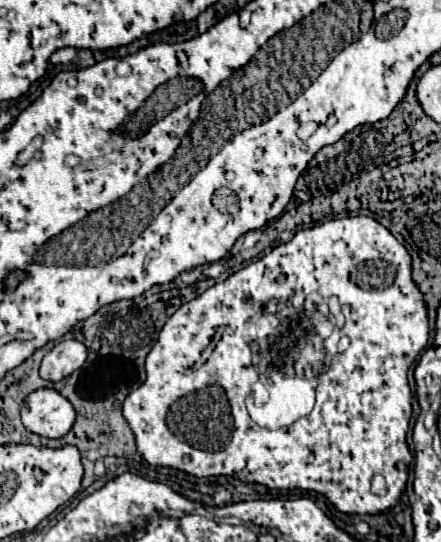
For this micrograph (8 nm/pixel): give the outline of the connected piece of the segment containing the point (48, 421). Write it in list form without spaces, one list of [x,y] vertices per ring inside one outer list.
[[[41,388],[25,398],[21,422],[29,432],[43,438],[63,438],[75,422],[75,410],[57,390]]]

